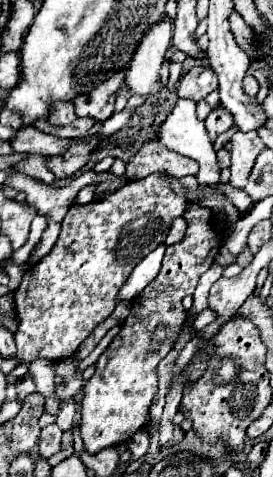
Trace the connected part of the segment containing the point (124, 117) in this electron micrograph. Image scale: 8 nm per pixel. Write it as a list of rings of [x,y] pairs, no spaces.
[[[127,109],[114,113],[103,123],[99,135],[103,138],[110,137],[113,133],[120,130],[120,128],[124,127],[128,123],[132,114],[133,113]]]

